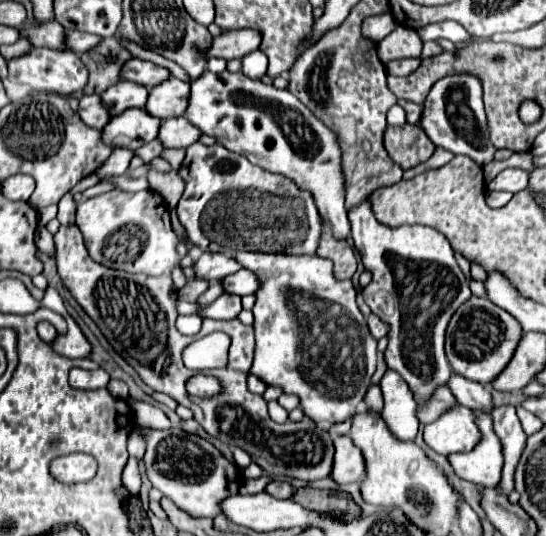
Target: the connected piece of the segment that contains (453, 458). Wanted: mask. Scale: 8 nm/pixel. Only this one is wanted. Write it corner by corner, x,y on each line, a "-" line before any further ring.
477,412
477,424
479,424
479,430
483,432
483,440
477,444
475,450
467,454
451,454
449,462
455,468
459,478
487,488
495,488
503,466
501,444
493,432
491,416

